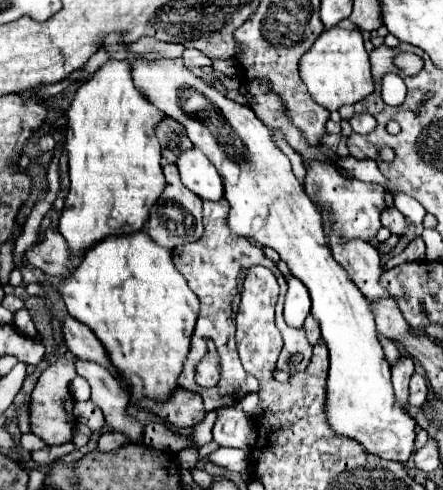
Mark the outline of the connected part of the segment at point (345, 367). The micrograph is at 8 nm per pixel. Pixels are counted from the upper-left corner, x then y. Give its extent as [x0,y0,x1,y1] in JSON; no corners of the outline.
[101,33,417,463]

